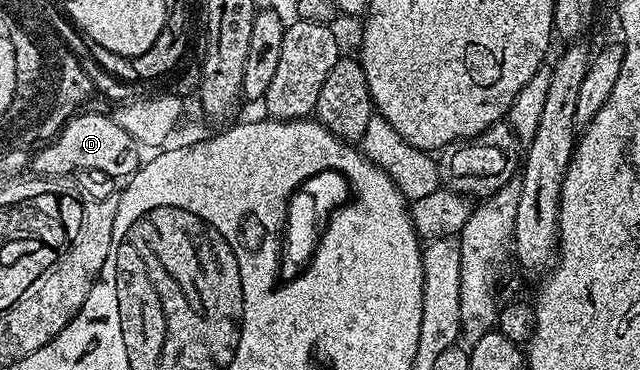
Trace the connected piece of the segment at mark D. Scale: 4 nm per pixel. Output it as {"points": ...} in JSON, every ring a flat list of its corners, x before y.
{"points":[[76,113,54,135,53,143,48,143,44,151,34,155,34,161,44,167,43,174,48,177,75,176,77,171,98,169,98,173,106,173,113,177,130,177,141,166,141,148,130,133,115,123,113,116,82,115]]}

